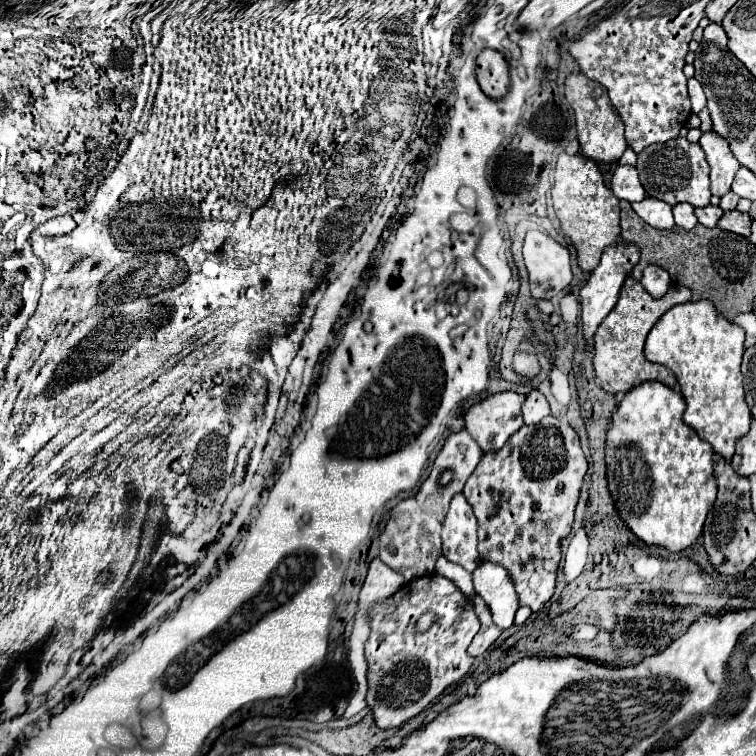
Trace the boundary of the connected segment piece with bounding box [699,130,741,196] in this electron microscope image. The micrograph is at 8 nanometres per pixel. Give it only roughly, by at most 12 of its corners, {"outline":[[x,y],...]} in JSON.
{"outline":[[705,132],[699,144],[711,166],[711,192],[727,194],[741,164],[725,138]]}

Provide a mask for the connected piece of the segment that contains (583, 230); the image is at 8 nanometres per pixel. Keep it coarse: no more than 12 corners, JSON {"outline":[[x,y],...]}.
{"outline":[[559,154],[553,208],[585,272],[615,244],[619,200],[595,160]]}

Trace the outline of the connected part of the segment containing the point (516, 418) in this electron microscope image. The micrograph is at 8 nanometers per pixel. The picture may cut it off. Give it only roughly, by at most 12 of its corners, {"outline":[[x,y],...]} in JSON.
{"outline":[[499,392],[467,410],[483,452],[523,426],[523,394]]}

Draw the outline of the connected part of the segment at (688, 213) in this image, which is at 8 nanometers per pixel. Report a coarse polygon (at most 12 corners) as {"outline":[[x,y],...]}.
{"outline":[[691,204],[673,206],[675,224],[691,230],[697,224]]}

